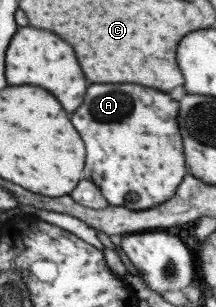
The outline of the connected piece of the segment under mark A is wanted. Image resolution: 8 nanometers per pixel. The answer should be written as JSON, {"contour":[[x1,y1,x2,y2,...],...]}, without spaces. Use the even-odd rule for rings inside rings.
{"contour":[[116,83,90,85,84,103,70,117,88,153,84,179,90,179,108,203,131,210,148,209,152,203,170,199,186,174,176,113,178,102,154,89]]}

